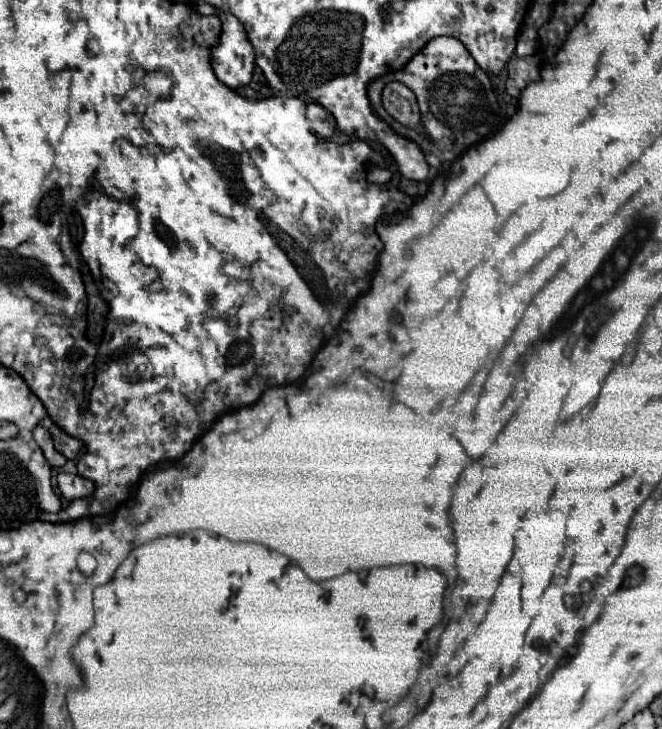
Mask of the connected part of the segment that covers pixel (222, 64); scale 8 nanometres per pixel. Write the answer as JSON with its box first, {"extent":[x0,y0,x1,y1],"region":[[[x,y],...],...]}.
{"extent":[209,11,255,89],"region":[[[217,11],[217,17],[221,21],[223,31],[219,35],[217,45],[211,47],[209,63],[223,85],[237,89],[247,85],[253,77],[255,51],[239,19],[225,11]]]}

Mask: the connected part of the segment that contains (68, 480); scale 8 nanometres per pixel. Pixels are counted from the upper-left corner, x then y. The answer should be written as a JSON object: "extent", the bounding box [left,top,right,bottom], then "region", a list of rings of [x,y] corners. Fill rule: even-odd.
{"extent":[57,473,95,501],"region":[[[59,473],[57,475],[57,485],[61,495],[67,501],[73,501],[75,497],[91,497],[91,493],[95,491],[93,481],[79,477],[79,475],[71,475],[71,473]]]}

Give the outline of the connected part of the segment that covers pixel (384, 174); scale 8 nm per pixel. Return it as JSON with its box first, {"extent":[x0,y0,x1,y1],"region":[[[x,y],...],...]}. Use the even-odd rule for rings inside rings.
{"extent":[367,165,391,183],"region":[[[375,165],[375,167],[371,167],[371,169],[367,171],[367,179],[369,179],[371,183],[387,183],[387,181],[391,179],[391,171]]]}

